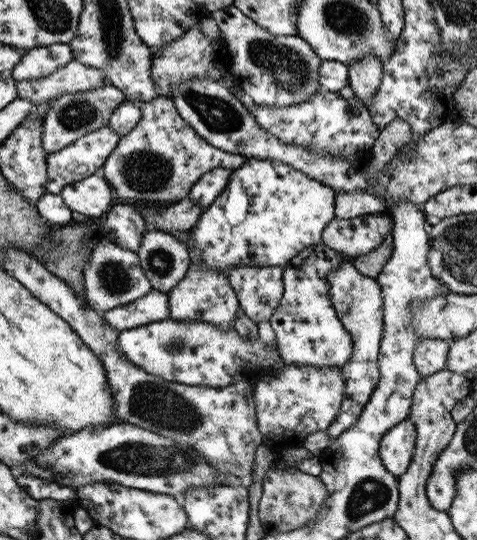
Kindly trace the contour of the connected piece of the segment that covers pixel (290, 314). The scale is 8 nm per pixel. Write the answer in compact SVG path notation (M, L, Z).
M321 243L302 249L285 265L284 292L280 304L268 319L285 364L342 367L349 361L354 345L349 331L337 317L326 278L344 262L340 253Z

